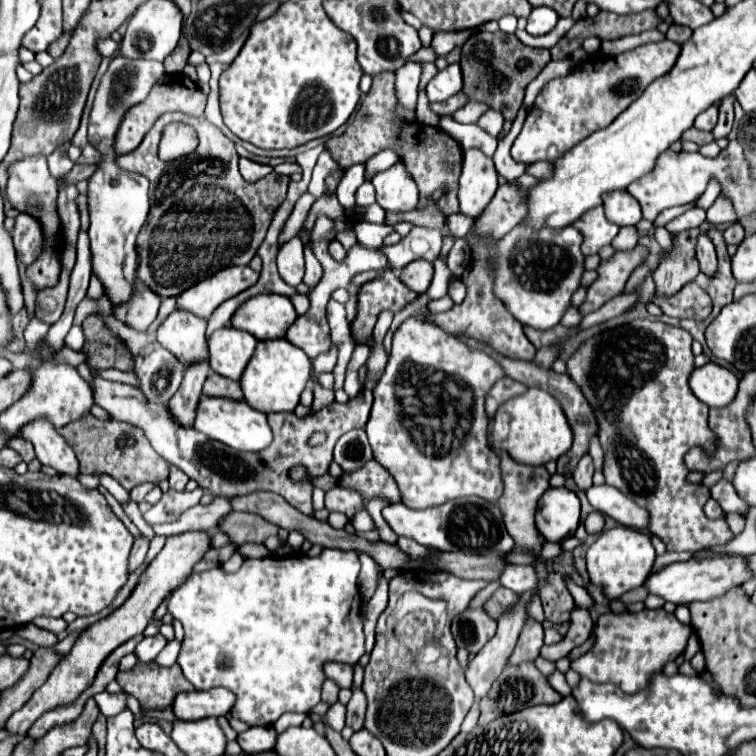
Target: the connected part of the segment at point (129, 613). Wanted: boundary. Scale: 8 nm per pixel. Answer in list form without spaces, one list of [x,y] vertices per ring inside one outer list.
[[[184,532],[184,534],[178,534],[178,536],[168,536],[164,548],[158,552],[158,556],[142,572],[142,576],[138,580],[138,586],[134,588],[132,596],[118,610],[114,610],[110,616],[98,620],[96,624],[86,628],[76,638],[72,650],[62,658],[62,662],[56,664],[56,668],[50,672],[48,680],[32,694],[32,698],[24,704],[24,708],[20,708],[18,712],[14,712],[8,718],[6,730],[10,734],[26,734],[30,730],[30,726],[42,714],[46,714],[48,710],[68,706],[68,704],[76,702],[76,696],[80,696],[94,682],[96,672],[100,670],[100,666],[108,658],[108,654],[112,650],[116,650],[120,644],[124,644],[126,640],[130,640],[136,634],[144,632],[146,624],[152,620],[154,610],[162,604],[162,600],[174,588],[178,588],[186,582],[186,578],[192,574],[194,564],[198,560],[202,560],[202,556],[206,554],[208,548],[210,548],[210,540],[208,540],[206,532]]]

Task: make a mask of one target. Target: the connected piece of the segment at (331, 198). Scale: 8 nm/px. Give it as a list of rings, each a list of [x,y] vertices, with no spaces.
[[[324,194],[324,196],[320,196],[320,198],[312,204],[312,208],[310,208],[310,212],[308,212],[308,216],[306,216],[304,224],[302,224],[302,230],[304,230],[308,236],[312,234],[312,228],[314,228],[316,218],[322,216],[322,214],[326,214],[326,216],[332,218],[332,220],[334,220],[334,218],[340,218],[340,216],[344,214],[344,208],[340,206],[336,194]]]

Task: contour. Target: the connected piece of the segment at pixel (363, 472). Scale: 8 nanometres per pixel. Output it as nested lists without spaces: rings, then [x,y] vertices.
[[[374,460],[352,474],[342,474],[338,484],[344,488],[358,490],[366,502],[374,496],[384,496],[390,502],[400,502],[400,492],[394,478]]]

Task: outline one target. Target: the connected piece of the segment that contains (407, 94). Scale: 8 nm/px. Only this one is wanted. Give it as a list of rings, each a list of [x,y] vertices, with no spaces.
[[[406,64],[396,70],[396,94],[398,102],[406,108],[416,108],[416,88],[422,76],[422,64]]]

